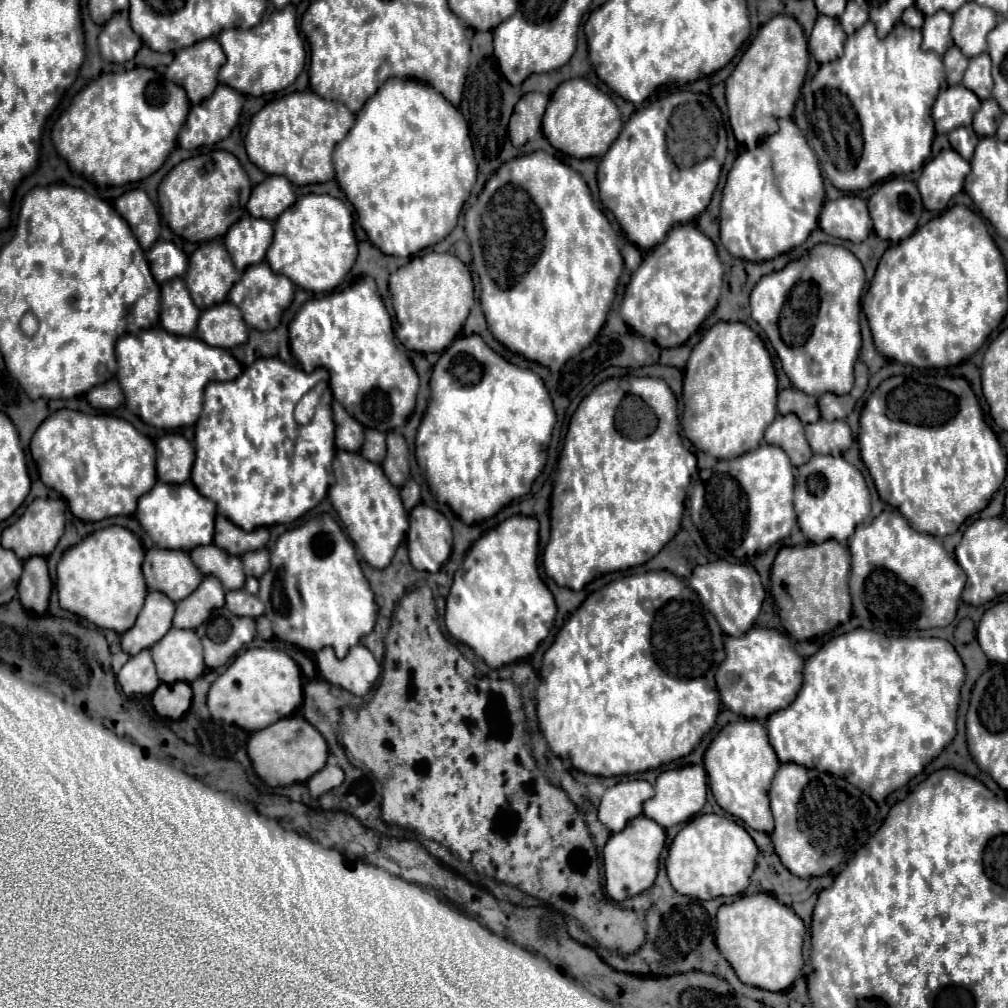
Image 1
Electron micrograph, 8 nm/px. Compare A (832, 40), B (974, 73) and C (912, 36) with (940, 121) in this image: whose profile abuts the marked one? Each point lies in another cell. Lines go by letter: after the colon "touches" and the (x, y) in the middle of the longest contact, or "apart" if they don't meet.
A: apart
B: touches (971, 90)
C: touches (931, 110)

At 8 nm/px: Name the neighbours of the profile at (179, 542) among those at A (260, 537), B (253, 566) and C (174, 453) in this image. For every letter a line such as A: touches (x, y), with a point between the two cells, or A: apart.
A: touches (214, 527)
B: apart
C: touches (172, 482)

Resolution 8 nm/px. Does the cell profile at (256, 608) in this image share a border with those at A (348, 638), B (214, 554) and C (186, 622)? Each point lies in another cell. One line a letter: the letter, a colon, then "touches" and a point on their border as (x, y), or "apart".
A: touches (261, 602)
B: touches (234, 589)
C: touches (224, 597)

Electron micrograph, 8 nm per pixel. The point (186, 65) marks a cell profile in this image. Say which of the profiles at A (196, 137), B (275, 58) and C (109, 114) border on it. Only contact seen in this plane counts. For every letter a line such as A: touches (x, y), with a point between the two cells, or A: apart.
A: touches (205, 98)
B: touches (224, 59)
C: touches (180, 85)

